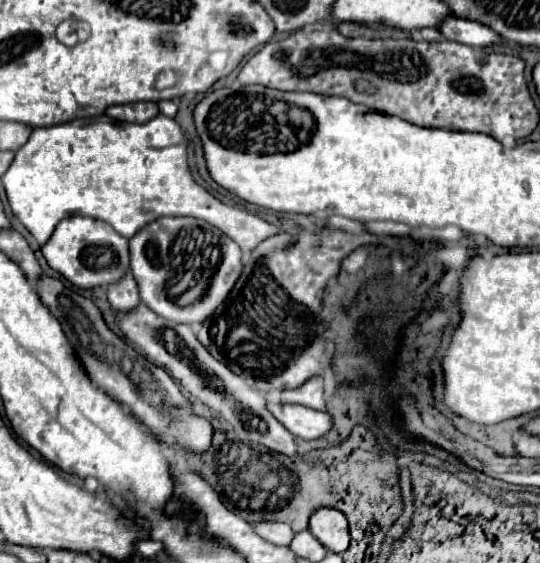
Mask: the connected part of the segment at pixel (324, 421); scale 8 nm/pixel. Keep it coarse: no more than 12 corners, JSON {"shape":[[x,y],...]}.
{"shape":[[303,405],[269,411],[299,439],[319,439],[333,427],[327,411]]}

